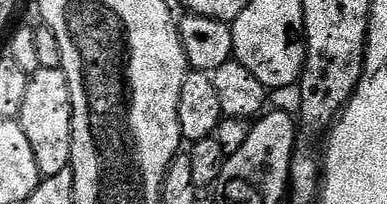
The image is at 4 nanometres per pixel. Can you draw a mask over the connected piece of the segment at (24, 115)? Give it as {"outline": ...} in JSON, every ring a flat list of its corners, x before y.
{"outline":[[40,67,30,74,25,103,18,115,25,139,33,143,33,159,37,159,40,178,61,175,71,164,71,92,62,68]]}

